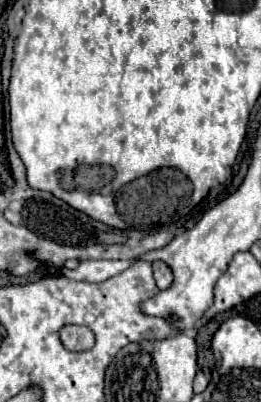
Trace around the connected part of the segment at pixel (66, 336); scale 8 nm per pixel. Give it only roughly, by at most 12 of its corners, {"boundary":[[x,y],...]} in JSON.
{"boundary":[[63,327],[61,339],[75,341],[75,351],[93,347],[87,327]]}

